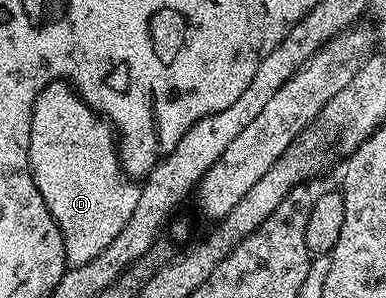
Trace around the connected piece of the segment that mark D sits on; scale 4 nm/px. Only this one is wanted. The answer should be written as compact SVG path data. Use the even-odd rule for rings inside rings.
M67 81L52 82L44 87L36 98L32 109L28 167L32 170L32 179L50 216L62 232L64 260L69 267L88 264L90 260L94 260L94 256L110 248L110 240L114 240L114 236L118 236L118 232L126 228L130 216L134 216L141 183L129 178L124 171L118 138L113 127L88 105Z

